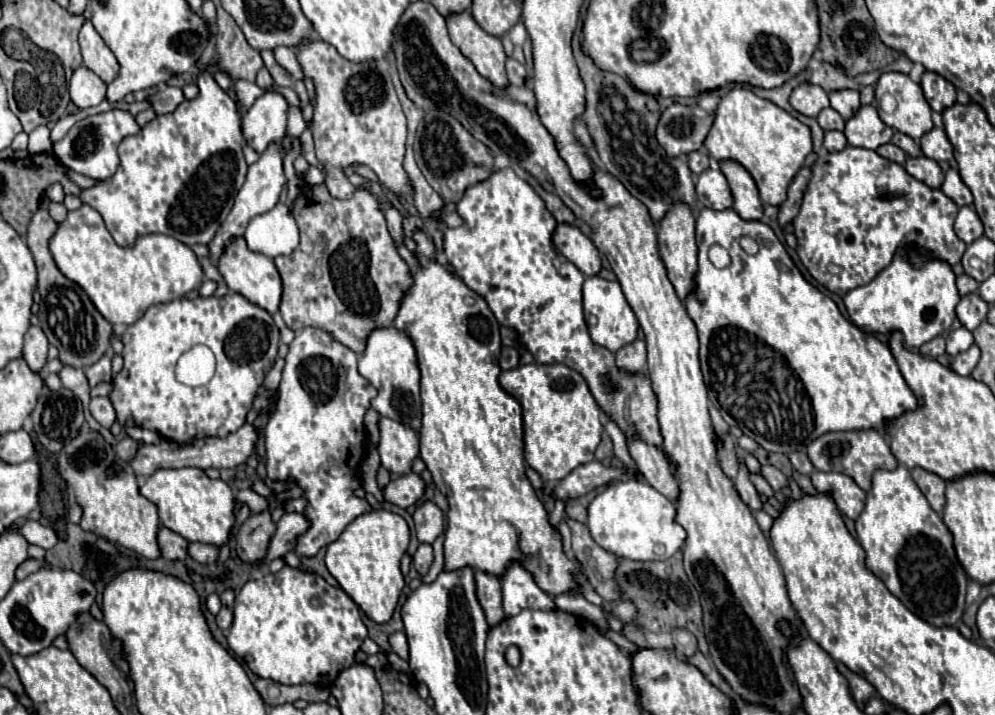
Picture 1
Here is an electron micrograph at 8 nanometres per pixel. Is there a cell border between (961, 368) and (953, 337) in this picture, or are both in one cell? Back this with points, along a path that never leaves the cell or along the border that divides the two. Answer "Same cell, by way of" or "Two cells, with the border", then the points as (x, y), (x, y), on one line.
Two cells, with the border (953, 358), (956, 357), (956, 355), (959, 355), (960, 353), (967, 351), (975, 342)

